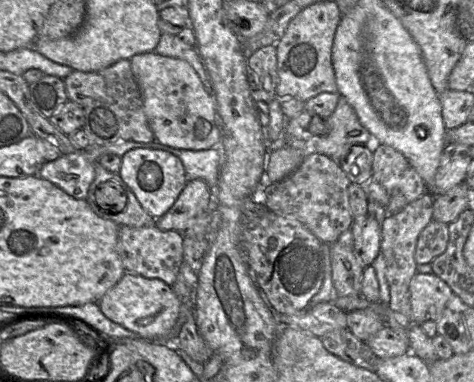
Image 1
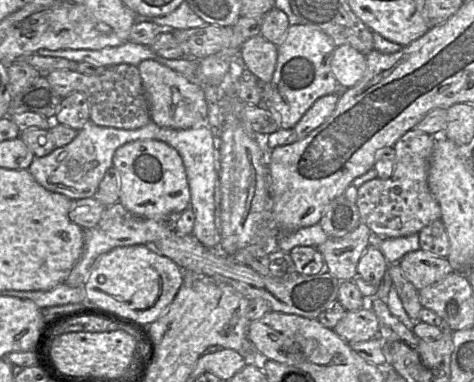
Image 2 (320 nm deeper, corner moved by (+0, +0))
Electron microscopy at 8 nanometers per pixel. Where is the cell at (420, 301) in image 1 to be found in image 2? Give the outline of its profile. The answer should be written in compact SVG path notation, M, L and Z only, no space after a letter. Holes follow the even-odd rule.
M423 249L407 253L399 262L407 279L421 290L454 272L447 258Z

